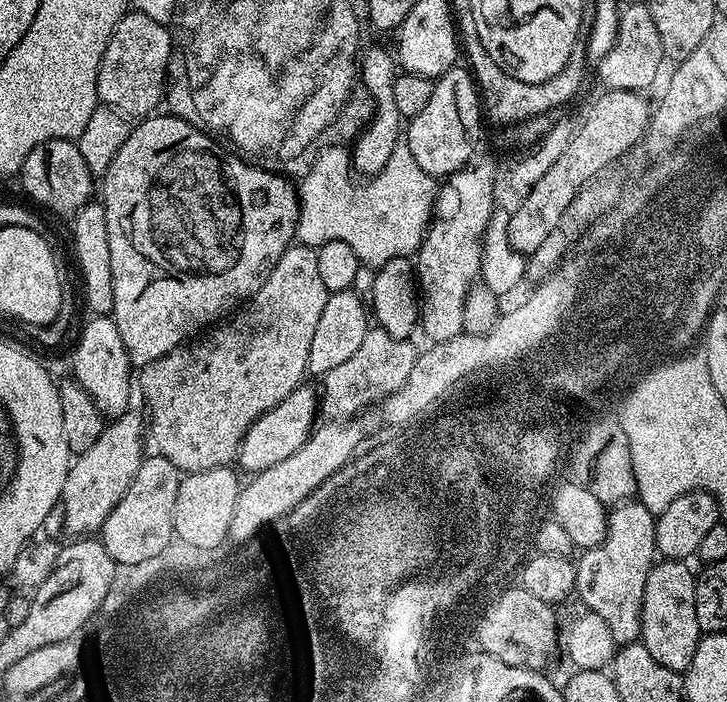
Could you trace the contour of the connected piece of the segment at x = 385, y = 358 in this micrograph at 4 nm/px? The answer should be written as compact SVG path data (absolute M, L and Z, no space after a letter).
M378 326L369 327L362 346L346 362L339 364L322 377L322 412L328 418L352 418L357 414L379 405L381 400L394 394L410 378L418 348L411 339L396 340Z

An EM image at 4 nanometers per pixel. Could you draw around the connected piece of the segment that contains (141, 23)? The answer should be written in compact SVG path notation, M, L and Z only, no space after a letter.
M129 10L112 31L110 42L102 54L96 83L97 101L127 118L144 118L155 113L166 96L168 60L171 56L171 31L146 14Z

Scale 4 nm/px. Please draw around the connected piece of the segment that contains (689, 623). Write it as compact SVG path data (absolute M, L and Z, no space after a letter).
M667 558L653 563L646 578L640 615L639 643L644 644L662 666L681 674L687 672L690 662L694 662L694 650L698 650L702 635L698 626L698 610L694 610L697 573L691 572L686 565L684 560Z

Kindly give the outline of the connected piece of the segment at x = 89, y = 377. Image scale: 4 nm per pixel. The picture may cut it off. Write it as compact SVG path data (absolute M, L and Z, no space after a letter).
M93 315L92 321L81 327L80 339L74 345L71 375L90 394L94 406L105 418L123 416L129 411L134 396L134 365L129 362L122 334L118 334L116 321L108 316Z

